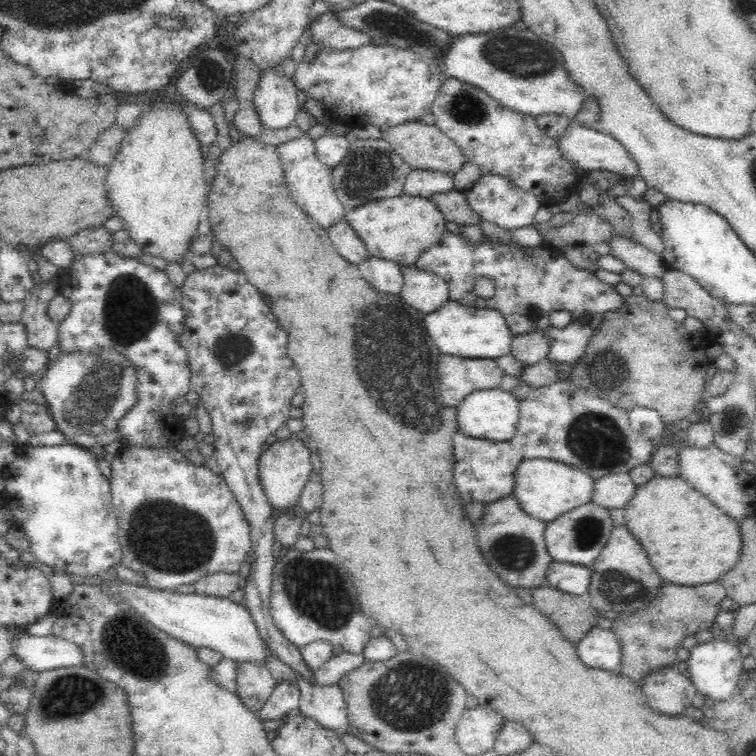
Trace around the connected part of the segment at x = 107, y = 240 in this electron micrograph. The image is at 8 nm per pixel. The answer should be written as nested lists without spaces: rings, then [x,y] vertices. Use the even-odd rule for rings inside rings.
[[[88,228],[74,234],[66,240],[73,254],[90,256],[90,254],[104,254],[111,251],[112,236],[106,228]]]

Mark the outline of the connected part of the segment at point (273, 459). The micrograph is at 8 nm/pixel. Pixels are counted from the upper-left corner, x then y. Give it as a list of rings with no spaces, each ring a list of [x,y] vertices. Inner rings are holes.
[[[293,435],[289,440],[276,441],[259,458],[258,478],[269,504],[281,513],[298,505],[302,489],[312,472],[311,451],[302,443],[301,435]]]

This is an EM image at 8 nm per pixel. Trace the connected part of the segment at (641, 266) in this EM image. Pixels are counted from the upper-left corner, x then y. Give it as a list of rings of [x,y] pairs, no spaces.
[[[612,238],[610,248],[611,255],[618,258],[625,266],[626,270],[638,272],[643,277],[661,279],[668,270],[663,258],[645,248],[635,240],[626,238]]]

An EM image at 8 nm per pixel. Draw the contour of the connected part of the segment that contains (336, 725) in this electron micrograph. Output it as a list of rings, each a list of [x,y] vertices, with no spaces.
[[[298,676],[296,684],[301,692],[299,713],[312,718],[323,730],[332,730],[339,738],[350,734],[347,704],[337,684],[310,685],[302,676]]]

